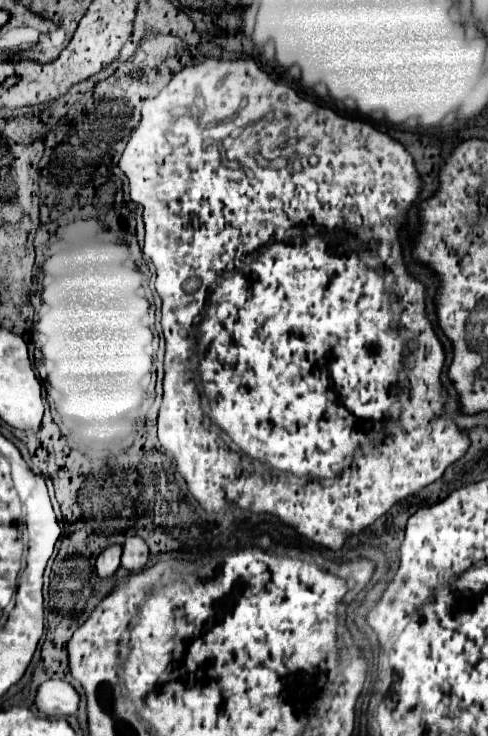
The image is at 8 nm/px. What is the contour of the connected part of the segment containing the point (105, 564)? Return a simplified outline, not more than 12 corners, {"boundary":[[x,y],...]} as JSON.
{"boundary":[[110,546],[96,558],[100,580],[120,568],[120,546]]}

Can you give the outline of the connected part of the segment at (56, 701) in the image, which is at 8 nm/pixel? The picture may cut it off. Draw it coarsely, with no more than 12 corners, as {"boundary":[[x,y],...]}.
{"boundary":[[48,680],[36,704],[46,716],[76,716],[80,696],[68,682]]}

